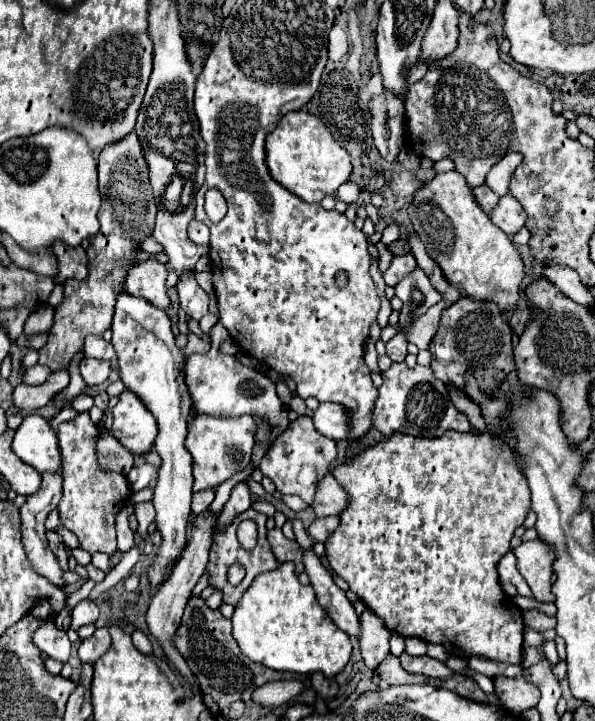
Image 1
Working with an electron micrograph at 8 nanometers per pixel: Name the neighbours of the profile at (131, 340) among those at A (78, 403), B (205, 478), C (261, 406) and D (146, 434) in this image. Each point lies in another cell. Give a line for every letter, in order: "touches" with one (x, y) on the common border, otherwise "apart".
A: apart
B: touches (188, 452)
C: touches (187, 385)
D: touches (149, 411)

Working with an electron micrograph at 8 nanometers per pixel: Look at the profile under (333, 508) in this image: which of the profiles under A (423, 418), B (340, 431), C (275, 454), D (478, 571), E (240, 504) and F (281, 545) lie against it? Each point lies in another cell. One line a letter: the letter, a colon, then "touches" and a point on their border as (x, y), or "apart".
A: apart
B: apart
C: touches (318, 486)
D: touches (345, 491)
E: apart
F: apart

